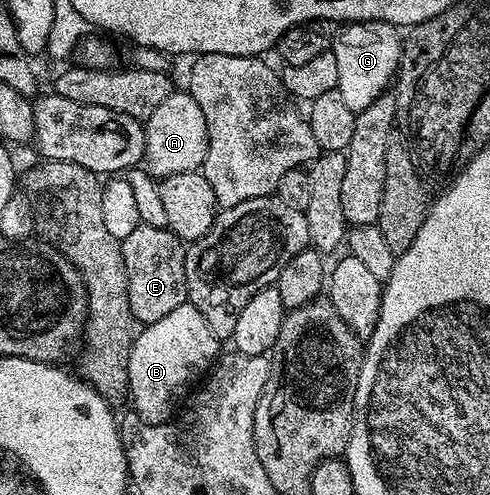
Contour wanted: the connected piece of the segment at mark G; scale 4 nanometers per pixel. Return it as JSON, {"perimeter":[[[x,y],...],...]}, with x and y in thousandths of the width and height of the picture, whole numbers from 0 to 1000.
{"perimeter":[[[784,40],[710,44],[684,67],[676,105],[690,117],[690,178],[714,222],[747,222],[776,194],[794,184],[816,135],[820,73],[810,51]]]}

